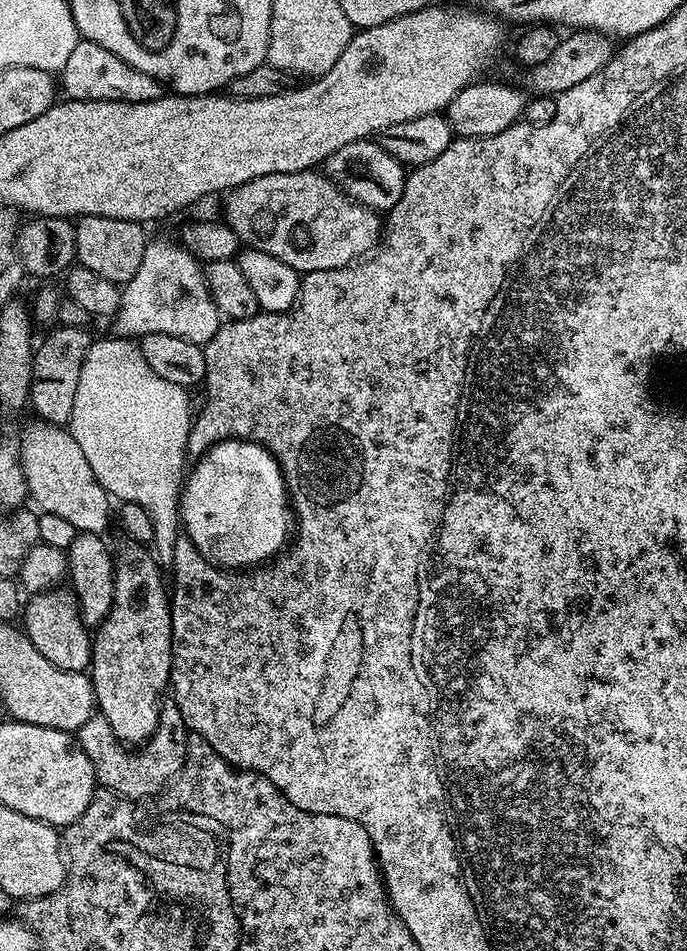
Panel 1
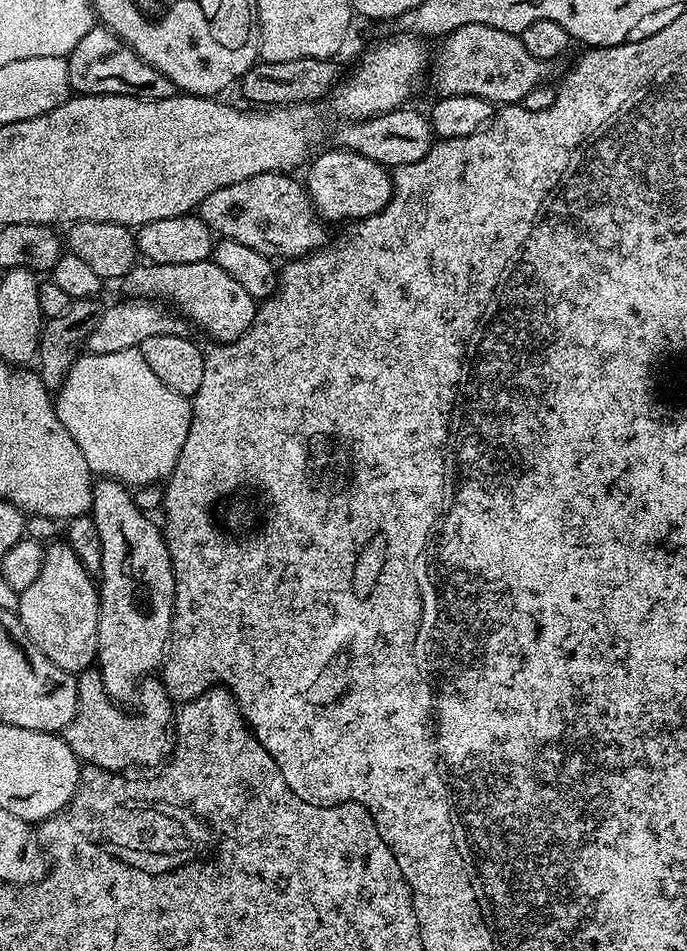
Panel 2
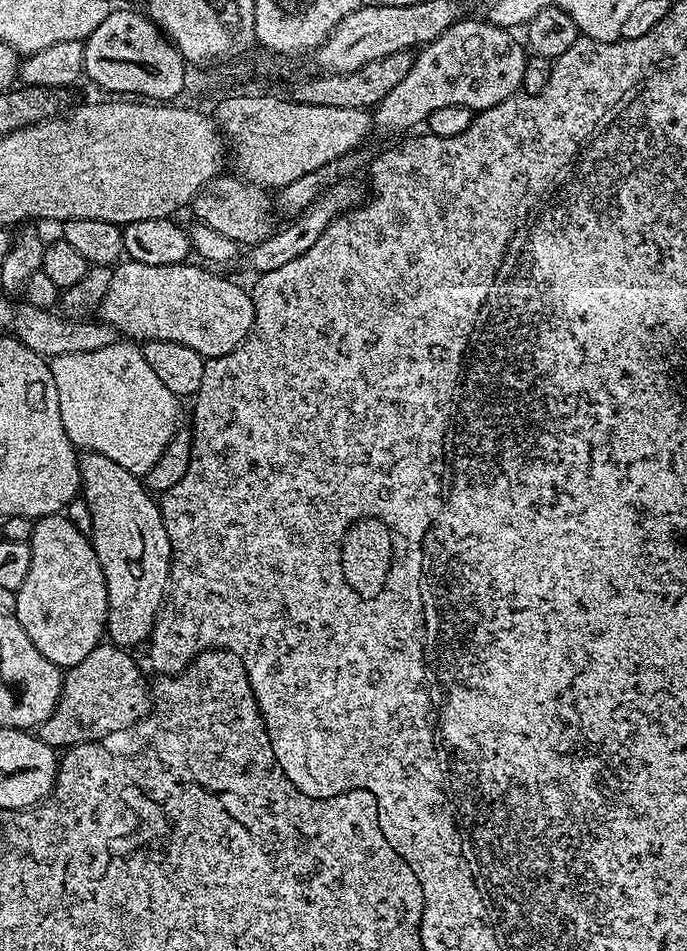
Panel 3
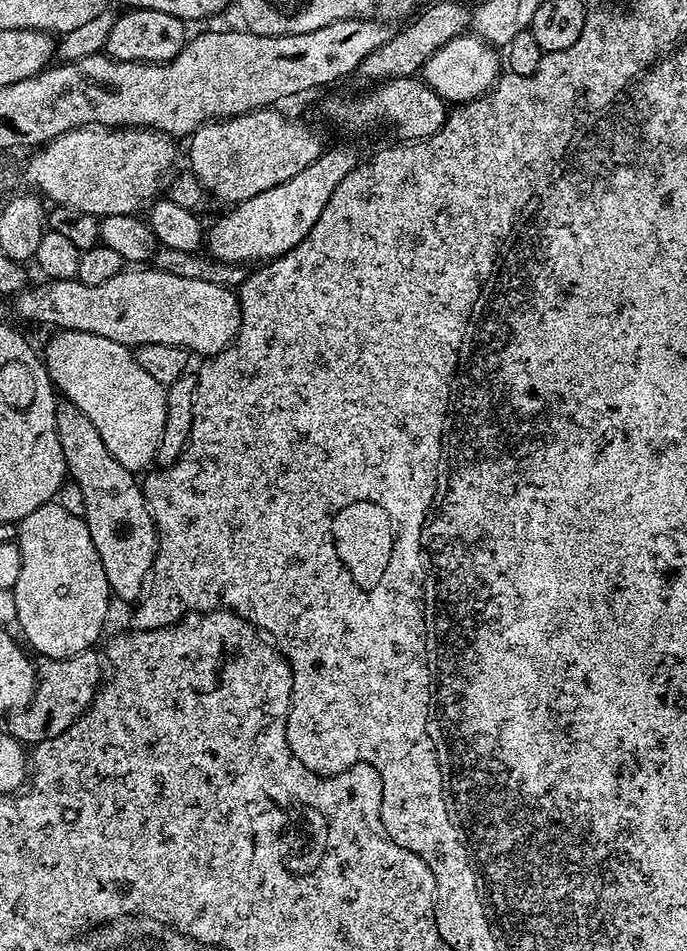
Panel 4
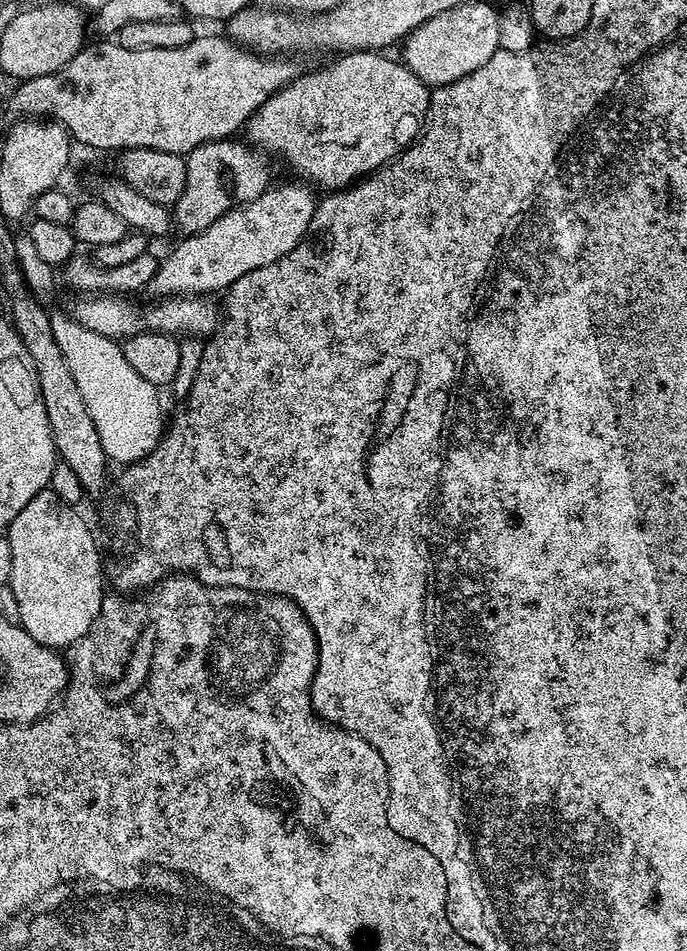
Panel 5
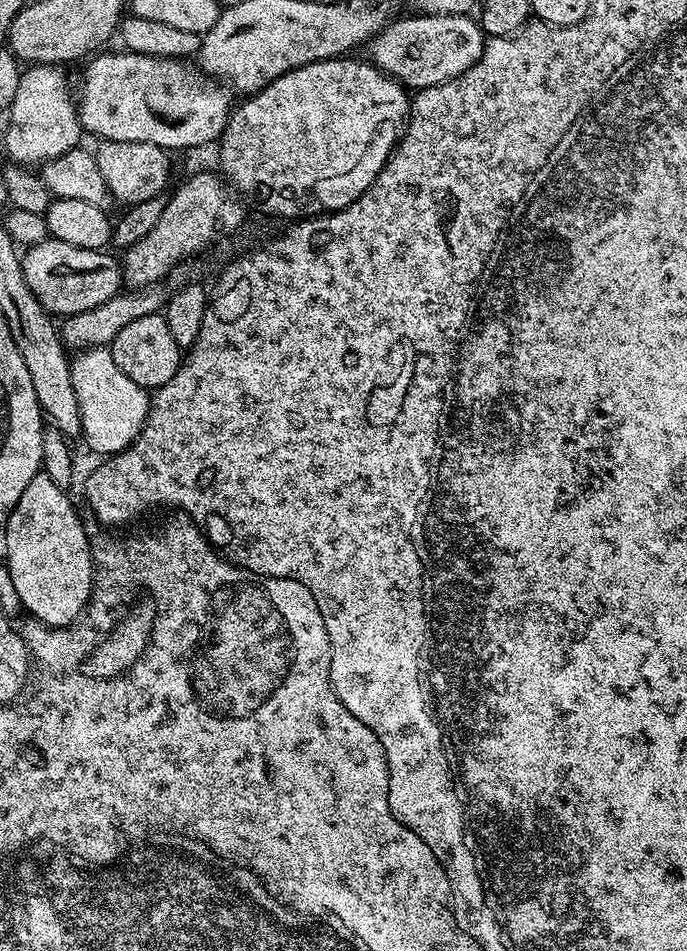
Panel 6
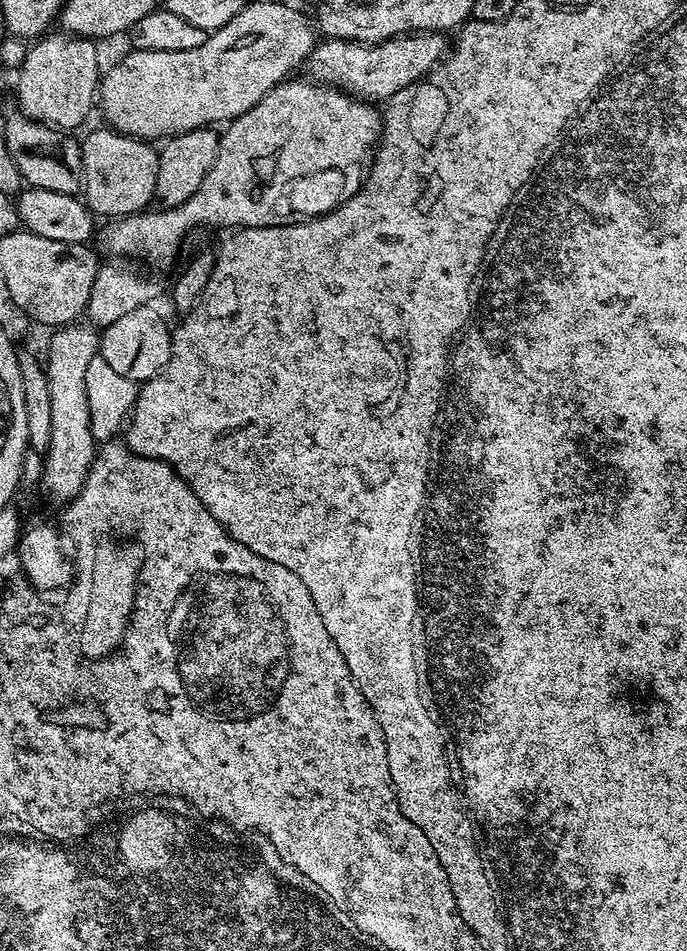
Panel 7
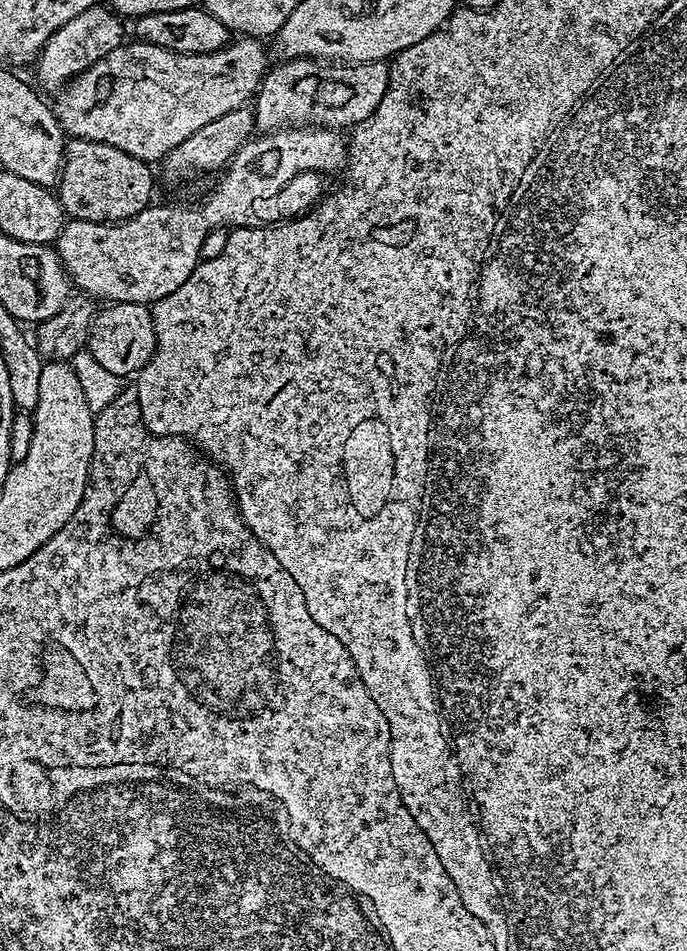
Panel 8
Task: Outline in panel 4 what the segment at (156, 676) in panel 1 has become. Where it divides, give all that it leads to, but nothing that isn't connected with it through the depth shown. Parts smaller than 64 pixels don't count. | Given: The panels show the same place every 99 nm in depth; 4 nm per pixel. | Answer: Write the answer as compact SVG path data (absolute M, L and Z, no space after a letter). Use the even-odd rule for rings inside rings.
M61 399L56 405L56 429L58 442L62 446L62 458L68 467L67 475L82 489L86 501L86 514L83 518L88 523L90 537L93 538L94 547L102 560L111 595L117 601L139 601L152 571L152 563L156 561L158 547L156 523L152 520L152 513L148 511L148 504L144 501L141 481L130 469L122 466L122 462L118 462L118 458L110 454L110 450L106 450L106 442L102 442L98 430L94 430L94 422L90 422L90 418L86 418L86 414L82 414L82 410L78 410L68 400Z

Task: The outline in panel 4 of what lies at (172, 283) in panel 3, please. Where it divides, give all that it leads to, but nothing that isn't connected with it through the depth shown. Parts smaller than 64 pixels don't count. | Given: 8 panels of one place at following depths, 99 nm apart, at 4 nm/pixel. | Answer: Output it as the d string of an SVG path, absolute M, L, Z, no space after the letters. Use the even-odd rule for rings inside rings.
M136 266L131 270L125 270L114 274L110 282L101 282L98 286L86 286L80 280L49 280L45 279L44 284L33 283L17 294L11 297L10 304L12 308L24 320L30 320L34 324L49 324L52 330L82 330L86 334L102 334L102 338L110 338L110 342L122 342L129 346L139 346L141 344L165 344L166 346L178 346L183 348L189 354L197 352L200 358L217 356L224 351L229 344L235 340L240 332L240 301L237 293L230 288L214 286L214 282L198 282L195 278L178 278L178 274L166 274L159 272L154 266Z

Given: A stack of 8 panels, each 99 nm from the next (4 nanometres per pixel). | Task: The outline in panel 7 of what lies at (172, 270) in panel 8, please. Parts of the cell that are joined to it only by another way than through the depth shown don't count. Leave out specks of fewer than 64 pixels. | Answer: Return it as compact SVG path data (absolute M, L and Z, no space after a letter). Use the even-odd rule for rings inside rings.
M289 78L270 90L270 94L266 94L266 98L258 102L258 106L246 110L246 114L231 121L223 129L220 153L214 166L210 166L206 178L202 178L202 186L198 186L198 190L194 190L194 194L186 198L182 206L145 210L135 216L105 223L108 225L98 232L99 251L104 251L108 258L127 258L132 262L145 260L149 264L145 265L152 270L156 270L156 267L168 268L179 258L184 239L195 228L260 228L260 220L264 220L268 204L272 204L272 200L280 196L280 188L284 188L284 184L288 184L292 176L300 176L300 172L312 174L320 170L340 170L348 174L352 172L351 168L363 169L373 159L378 147L382 131L381 109L375 103L349 96L331 83L311 84L308 80L296 79Z

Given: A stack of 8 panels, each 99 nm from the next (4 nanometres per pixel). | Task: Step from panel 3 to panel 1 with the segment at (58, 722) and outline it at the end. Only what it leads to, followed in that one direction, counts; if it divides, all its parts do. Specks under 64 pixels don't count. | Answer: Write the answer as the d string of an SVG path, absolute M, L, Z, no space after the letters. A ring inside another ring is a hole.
M164 702L160 704L156 733L139 750L129 750L121 744L114 730L110 730L110 722L99 714L80 727L78 739L94 766L99 787L123 799L139 802L159 796L180 775L186 762L190 733L178 706L174 702Z

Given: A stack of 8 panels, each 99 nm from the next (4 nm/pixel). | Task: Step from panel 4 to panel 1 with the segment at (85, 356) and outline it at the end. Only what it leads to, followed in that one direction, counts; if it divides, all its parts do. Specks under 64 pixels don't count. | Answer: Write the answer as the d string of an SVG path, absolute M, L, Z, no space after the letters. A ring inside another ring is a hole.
M93 339L90 350L86 350L82 374L78 377L78 390L74 393L74 410L66 427L74 442L78 442L82 454L86 454L86 462L90 462L90 470L94 470L94 478L98 478L109 497L125 504L136 503L146 510L153 523L151 551L157 564L168 566L175 556L176 544L182 539L180 489L184 486L186 475L184 460L189 459L188 439L194 419L194 407L188 401L189 389L174 386L174 382L166 382L166 378L158 378L158 374L150 370L135 339L115 339Z

